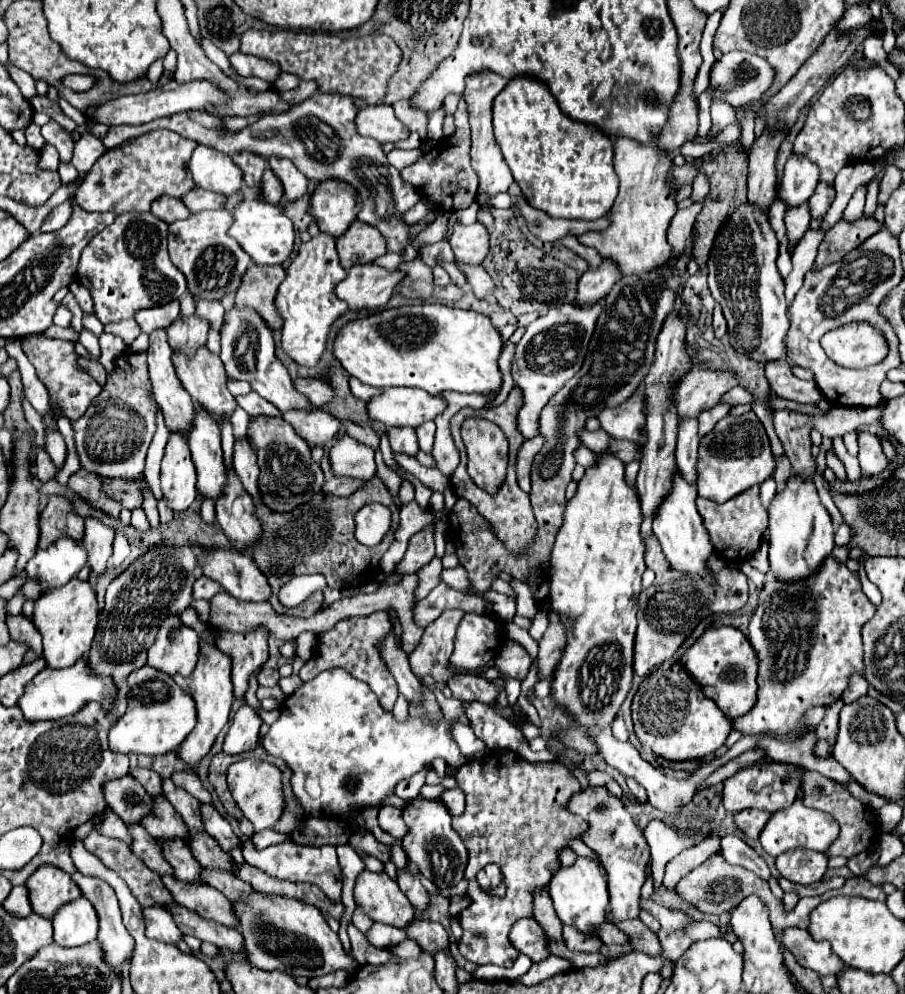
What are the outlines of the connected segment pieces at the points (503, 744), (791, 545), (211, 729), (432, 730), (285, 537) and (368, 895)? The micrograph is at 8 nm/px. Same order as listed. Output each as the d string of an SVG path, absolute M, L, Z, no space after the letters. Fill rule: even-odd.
M463 701L463 711L469 719L473 733L489 749L511 749L517 755L521 753L527 761L553 761L555 759L555 755L549 749L541 753L531 751L523 733L517 727L513 727L507 719L499 717L491 705Z
M791 475L785 481L785 487L777 491L771 505L767 507L769 513L769 563L771 571L781 581L803 579L815 573L821 561L831 553L835 547L833 535L835 529L831 525L831 517L827 509L821 505L817 489L813 481L807 481L799 475Z
M201 641L201 653L199 653L199 661L197 667L193 669L193 673L189 677L181 677L175 675L173 677L175 683L183 689L189 691L191 697L197 703L197 725L195 729L189 733L189 737L181 743L179 747L179 757L197 767L199 761L209 753L217 733L225 727L227 719L229 719L229 711L231 711L231 701L233 701L233 683L231 683L231 659L229 655L225 655L219 647L213 647L211 643Z
M327 669L319 673L315 679L303 683L293 695L289 695L281 703L279 719L269 727L263 747L269 755L283 759L291 769L291 785L301 805L307 809L307 815L323 815L321 809L343 809L343 817L355 805L381 805L383 797L389 797L393 787L417 771L421 771L435 757L443 757L447 763L457 770L467 762L453 737L451 719L429 719L423 717L407 717L405 721L397 721L391 711L385 711L367 683L353 679L345 669Z
M379 477L369 479L361 489L357 489L357 493L353 493L349 497L333 497L329 501L327 497L317 493L309 503L305 503L305 505L297 507L295 511L289 511L289 513L275 513L269 509L259 511L259 521L261 521L263 533L261 533L261 539L257 543L251 543L247 547L247 553L253 557L259 571L263 575L267 575L269 585L271 585L269 603L273 605L273 609L277 613L309 617L321 605L323 595L315 593L311 599L307 599L305 603L301 603L295 609L281 607L281 603L277 599L277 591L279 591L281 583L289 581L295 575L321 573L321 575L325 575L327 585L331 589L363 587L365 583L375 581L375 577L379 575L379 567L375 567L373 561L381 559L381 555L387 551L389 543L393 541L393 533L389 533L385 537L383 545L377 545L377 547L365 547L365 545L357 543L357 539L353 537L353 533L355 533L353 515L367 503L383 503L393 511L393 517L399 517L399 509L393 503L387 487L383 485L383 481ZM267 541L269 541L269 547L267 547Z
M365 869L355 881L355 901L363 907L363 911L373 921L393 925L393 927L407 927L413 921L413 905L409 903L409 899L405 899L399 885L385 871L371 873Z

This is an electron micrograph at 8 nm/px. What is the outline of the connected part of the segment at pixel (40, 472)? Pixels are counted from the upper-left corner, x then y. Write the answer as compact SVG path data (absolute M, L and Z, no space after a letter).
M37 451L37 459L35 459L35 473L37 473L37 479L41 483L47 483L49 479L53 479L57 475L57 467L53 465L51 457L47 455L47 451Z

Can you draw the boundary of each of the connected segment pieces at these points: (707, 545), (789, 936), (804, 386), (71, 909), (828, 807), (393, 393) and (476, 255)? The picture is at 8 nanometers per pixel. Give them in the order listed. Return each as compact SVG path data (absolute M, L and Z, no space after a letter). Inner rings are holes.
M675 471L671 491L669 495L665 495L665 501L659 503L657 513L653 515L653 533L657 535L671 567L687 573L699 573L707 583L713 583L713 577L709 575L707 567L707 557L713 553L713 545L709 541L709 533L701 521L701 515L695 507L695 499L697 499L695 485L685 481L681 471Z
M785 929L781 943L795 955L801 967L809 967L819 975L837 975L845 969L845 963L833 955L827 941L815 941L805 929Z
M769 361L765 365L765 375L769 379L771 391L777 397L793 399L799 403L815 405L823 395L813 381L801 381L791 373L791 365L787 361Z
M77 899L61 907L53 919L55 943L61 947L79 947L97 939L99 917L95 907L85 899Z
M805 771L801 791L803 791L803 805L805 805L805 807L825 811L825 813L829 813L829 815L841 825L841 835L839 835L837 841L829 847L827 857L845 855L845 857L849 859L849 857L855 857L855 855L871 849L871 845L873 845L873 815L871 815L871 809L865 809L865 805L859 803L859 801L847 791L845 785L841 785L841 783L829 779L829 777L823 777L823 775L817 773L817 771ZM865 817L869 817L871 823L865 823Z
M413 387L385 389L379 397L367 403L369 417L389 427L419 427L425 421L433 421L447 403L443 397L429 395L427 391Z
M479 221L473 225L455 223L449 243L453 247L455 259L463 263L479 265L489 253L489 233Z

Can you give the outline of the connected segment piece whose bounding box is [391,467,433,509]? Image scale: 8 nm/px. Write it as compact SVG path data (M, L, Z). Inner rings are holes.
M393 467L391 471L395 471L401 479L405 479L405 481L409 481L413 487L415 487L415 499L417 499L417 503L419 503L419 507L423 507L423 509L427 509L427 501L429 501L429 497L431 497L431 489L429 487L425 487L415 475L411 475L411 473L407 473L405 469L401 469L401 467Z

